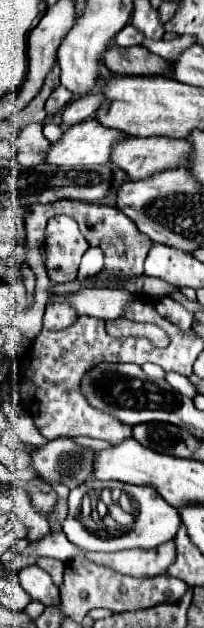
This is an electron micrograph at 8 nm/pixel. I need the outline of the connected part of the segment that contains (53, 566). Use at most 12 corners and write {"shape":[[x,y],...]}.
{"shape":[[38,559],[36,565],[50,573],[56,587],[62,585],[64,563]]}

